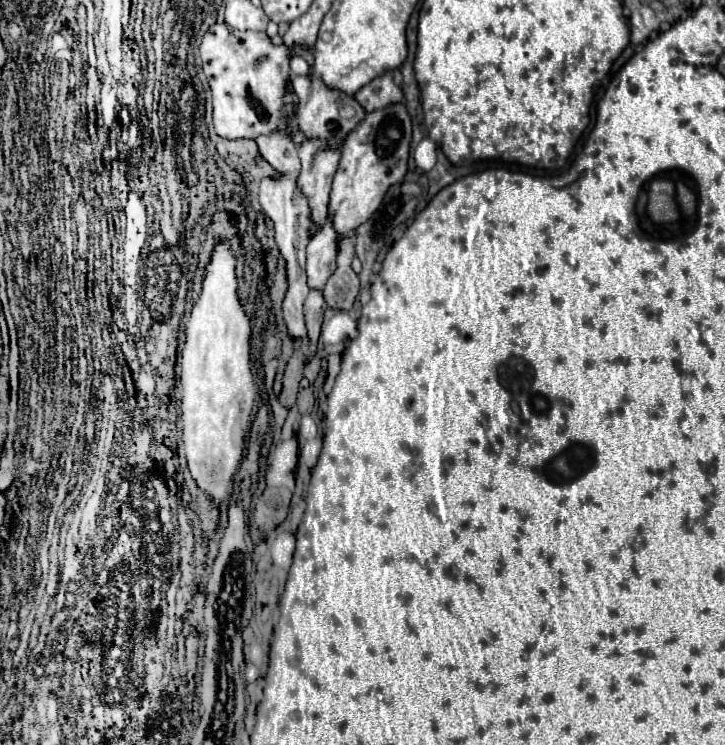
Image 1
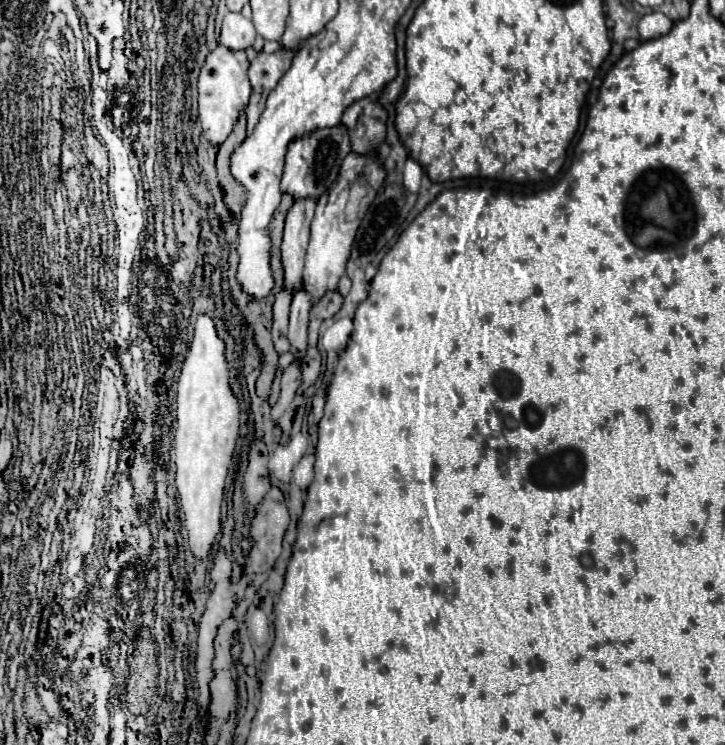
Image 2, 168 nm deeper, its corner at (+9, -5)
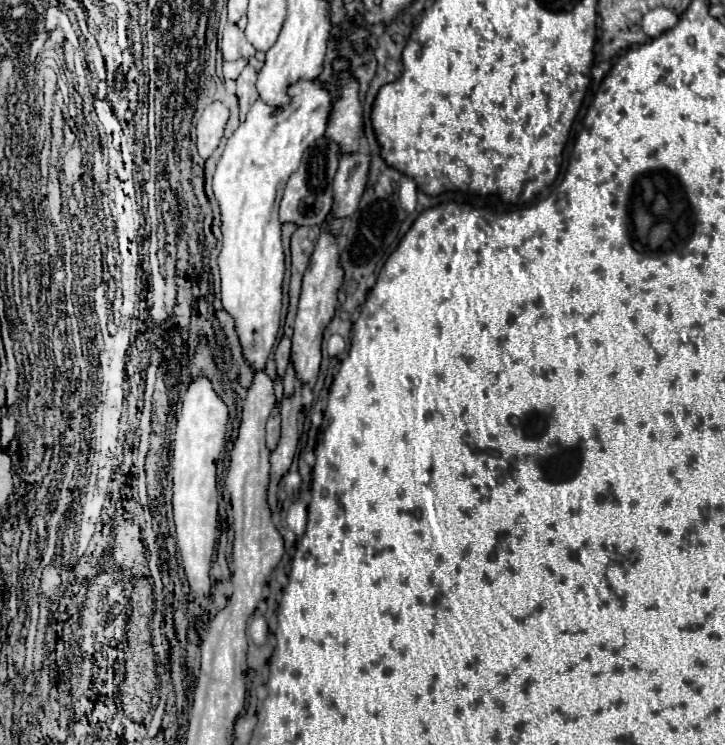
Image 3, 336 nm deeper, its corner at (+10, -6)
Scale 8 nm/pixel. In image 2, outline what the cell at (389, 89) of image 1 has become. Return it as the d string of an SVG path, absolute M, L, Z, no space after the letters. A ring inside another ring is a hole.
M371 97L359 99L349 105L341 117L341 123L349 131L353 153L375 153L385 139L387 111Z

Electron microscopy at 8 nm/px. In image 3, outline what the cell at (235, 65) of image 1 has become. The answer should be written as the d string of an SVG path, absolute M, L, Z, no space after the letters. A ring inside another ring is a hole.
M212 102L206 106L198 120L198 152L206 160L218 148L228 122L228 108L222 102Z

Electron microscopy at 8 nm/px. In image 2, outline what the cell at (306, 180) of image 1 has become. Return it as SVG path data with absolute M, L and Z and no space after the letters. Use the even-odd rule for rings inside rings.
M299 199L287 213L283 233L283 265L285 265L285 287L293 295L301 289L303 257L309 245L309 227L313 221L315 201Z

